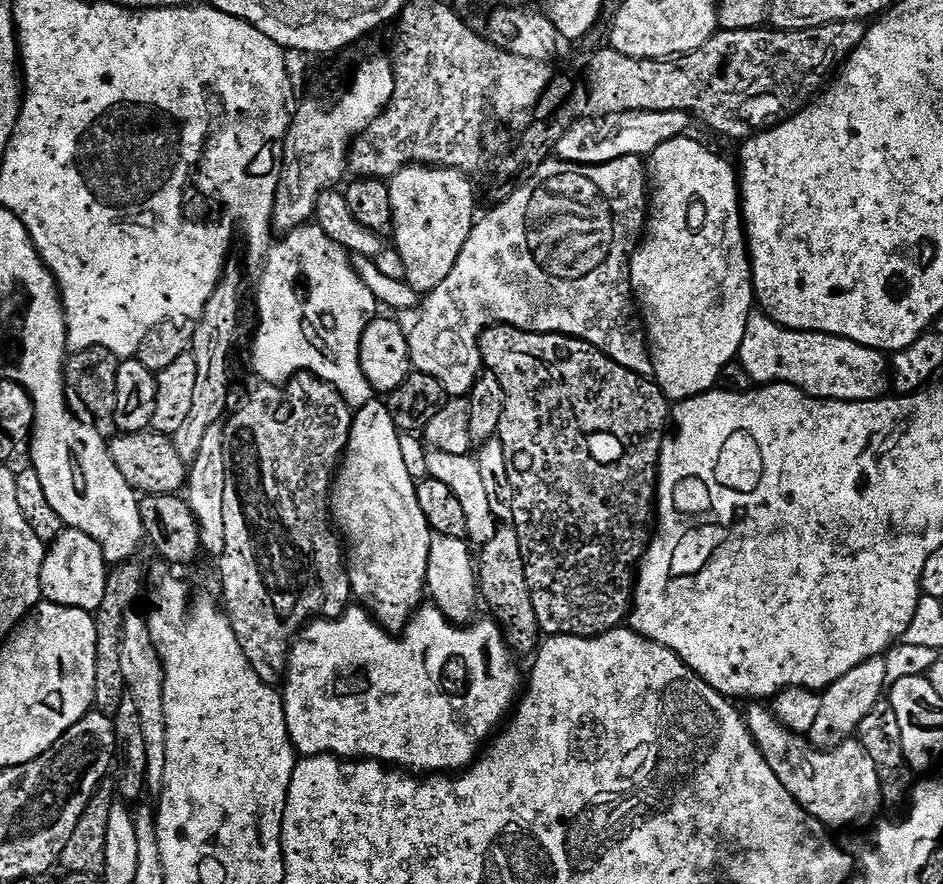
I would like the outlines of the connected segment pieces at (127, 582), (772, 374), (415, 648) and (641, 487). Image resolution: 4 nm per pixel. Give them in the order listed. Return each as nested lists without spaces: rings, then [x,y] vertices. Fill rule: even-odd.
[[[120,562],[109,571],[106,582],[106,598],[102,598],[102,606],[94,613],[97,626],[97,674],[95,675],[94,698],[95,711],[114,717],[126,695],[122,678],[122,626],[124,618],[133,611],[136,599],[140,596],[140,587],[144,584],[144,576],[136,562]]]
[[[763,314],[749,316],[738,363],[757,385],[793,384],[801,392],[818,400],[879,400],[890,388],[890,360],[885,353],[829,332],[799,332],[793,328],[783,328]]]
[[[350,606],[337,620],[317,618],[311,621],[300,629],[292,642],[292,650],[288,653],[288,671],[282,681],[286,726],[292,739],[292,747],[301,757],[338,756],[345,760],[375,760],[385,766],[395,766],[412,774],[456,774],[467,768],[479,757],[490,737],[501,727],[505,717],[513,711],[522,688],[522,672],[520,676],[515,662],[512,661],[514,653],[505,642],[504,635],[500,633],[500,625],[491,618],[479,620],[467,626],[457,626],[447,620],[439,608],[421,606],[416,609],[412,619],[408,621],[406,631],[399,638],[385,632],[360,606]]]
[[[493,324],[493,325],[492,325],[492,327],[491,327],[491,328],[485,328],[485,330],[484,330],[484,332],[483,332],[483,333],[482,333],[482,335],[481,335],[481,336],[480,336],[480,358],[481,358],[481,361],[483,361],[483,363],[484,363],[484,364],[485,364],[485,365],[487,365],[487,367],[488,367],[488,368],[489,368],[489,369],[491,369],[491,371],[493,371],[493,372],[495,372],[495,374],[496,374],[496,377],[498,377],[498,378],[499,378],[499,379],[500,379],[500,391],[501,391],[501,393],[502,393],[502,395],[503,395],[503,397],[504,397],[504,405],[503,405],[503,406],[502,406],[502,410],[501,410],[501,414],[500,414],[500,430],[499,430],[499,433],[498,433],[498,437],[499,437],[499,439],[500,439],[500,442],[501,442],[501,444],[502,444],[502,450],[503,450],[503,451],[504,451],[504,452],[505,452],[505,462],[506,462],[506,470],[507,470],[507,472],[508,472],[508,474],[509,474],[509,484],[510,484],[510,486],[511,486],[511,487],[512,487],[512,492],[513,492],[513,494],[514,494],[514,496],[515,496],[515,508],[514,508],[514,510],[513,510],[513,518],[512,518],[512,520],[511,520],[511,523],[512,523],[512,524],[513,524],[513,525],[514,525],[514,527],[515,527],[515,529],[516,529],[516,533],[517,533],[517,534],[518,534],[518,546],[519,546],[519,547],[520,547],[520,549],[521,549],[521,550],[522,550],[522,562],[523,562],[523,563],[524,563],[524,573],[525,573],[525,574],[526,574],[526,586],[530,586],[530,602],[534,602],[534,614],[535,614],[535,615],[536,615],[536,617],[537,617],[537,618],[538,618],[538,626],[539,626],[539,627],[540,627],[540,630],[541,630],[541,633],[543,633],[543,635],[544,635],[544,636],[545,636],[545,637],[550,637],[550,636],[594,636],[594,635],[597,635],[597,634],[599,634],[599,633],[601,633],[601,632],[609,632],[609,631],[610,631],[610,629],[612,629],[612,628],[615,628],[615,627],[617,627],[617,625],[619,625],[619,624],[620,624],[620,623],[621,623],[621,621],[623,621],[623,620],[624,620],[624,619],[625,619],[625,616],[626,616],[626,613],[627,613],[627,610],[628,610],[628,609],[629,609],[629,606],[630,606],[630,591],[631,591],[631,590],[632,590],[632,589],[633,589],[633,586],[634,586],[634,560],[633,560],[633,564],[632,564],[632,555],[634,555],[634,554],[635,554],[635,552],[636,552],[636,531],[638,531],[638,530],[639,530],[639,528],[640,528],[640,527],[642,527],[642,526],[643,526],[643,524],[644,524],[644,523],[646,523],[646,522],[647,522],[647,520],[648,520],[648,523],[649,523],[649,520],[650,520],[650,517],[651,517],[651,516],[652,516],[652,515],[653,515],[653,512],[654,512],[654,501],[655,501],[655,498],[656,498],[656,489],[655,489],[655,487],[654,487],[654,485],[655,485],[655,483],[656,483],[656,474],[657,474],[657,471],[658,471],[658,460],[657,460],[657,457],[656,457],[656,456],[655,456],[655,455],[653,455],[653,453],[652,453],[652,456],[651,456],[651,454],[650,454],[650,453],[648,453],[648,435],[650,435],[650,434],[651,434],[651,432],[652,432],[652,400],[651,400],[651,398],[650,398],[650,397],[648,397],[648,388],[647,388],[647,386],[646,386],[646,385],[644,385],[644,384],[647,384],[647,383],[646,383],[646,380],[645,380],[645,377],[643,377],[643,376],[640,376],[640,375],[639,375],[639,374],[637,374],[637,372],[631,372],[631,371],[630,371],[630,370],[626,370],[626,366],[622,366],[622,365],[621,365],[621,364],[619,364],[619,363],[618,363],[618,362],[614,362],[614,361],[613,361],[613,360],[612,360],[612,359],[611,359],[611,358],[610,358],[610,357],[609,357],[609,356],[607,356],[607,354],[605,354],[605,352],[603,352],[603,351],[602,351],[602,350],[598,350],[598,349],[597,349],[597,348],[596,348],[596,347],[594,347],[594,345],[592,345],[592,344],[587,344],[587,342],[586,342],[586,341],[585,341],[585,340],[580,340],[580,339],[578,339],[578,337],[577,337],[577,336],[564,336],[564,335],[563,335],[563,334],[561,334],[561,333],[560,333],[560,332],[529,332],[529,331],[527,331],[527,330],[525,330],[525,329],[522,329],[522,328],[514,328],[514,327],[512,327],[512,325],[511,325],[511,324]]]

